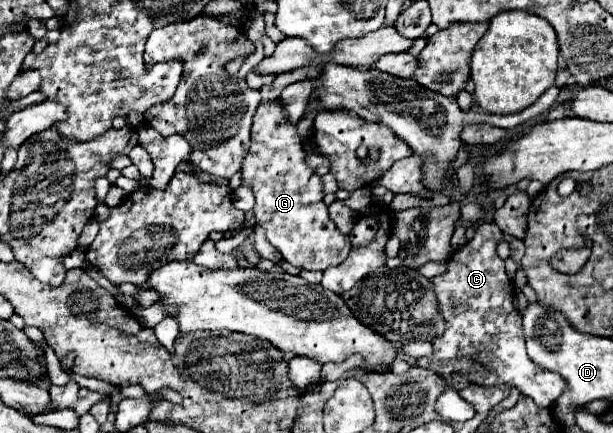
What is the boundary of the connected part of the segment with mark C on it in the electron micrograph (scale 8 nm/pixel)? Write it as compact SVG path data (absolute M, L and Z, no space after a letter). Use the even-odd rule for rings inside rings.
M487 221L479 223L475 237L451 255L447 273L431 279L431 283L435 285L435 293L437 293L437 299L439 299L441 313L447 321L447 329L439 339L433 341L433 347L435 347L433 355L429 355L427 361L419 359L419 365L435 369L437 373L445 375L445 379L453 371L459 371L459 373L467 375L473 383L479 383L479 385L509 383L509 385L517 387L523 395L531 397L539 407L549 407L557 401L557 397L563 395L563 391L567 389L567 383L565 383L565 379L561 379L561 375L537 367L527 357L523 329L521 329L521 315L513 307L513 285L511 285L509 277L505 275L503 259L495 251L499 239L503 239L503 233L493 221L491 223L487 223Z

